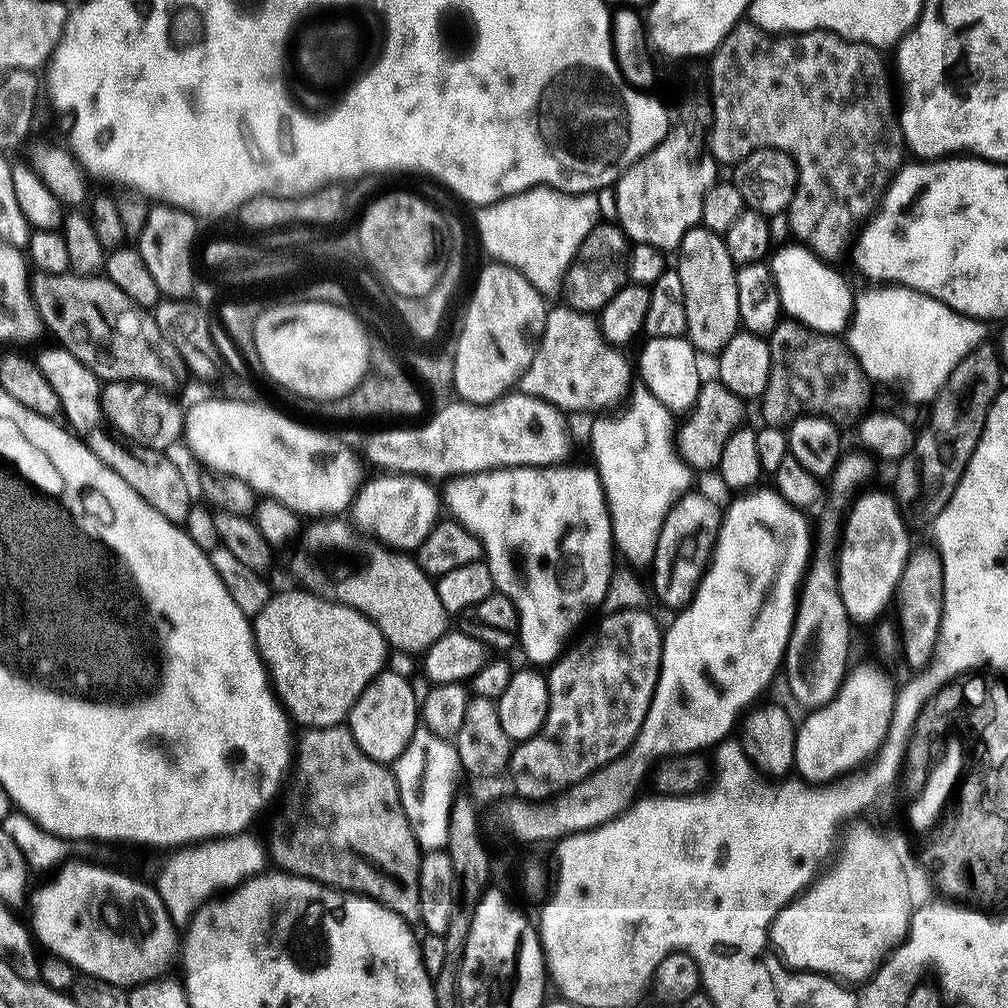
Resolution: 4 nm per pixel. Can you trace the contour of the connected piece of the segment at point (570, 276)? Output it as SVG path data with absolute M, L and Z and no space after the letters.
M612 222L597 223L586 234L582 246L578 246L576 257L566 270L562 281L563 303L575 312L599 313L625 285L629 252L630 241L621 228Z

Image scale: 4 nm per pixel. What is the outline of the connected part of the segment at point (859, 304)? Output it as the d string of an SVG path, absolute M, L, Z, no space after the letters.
M899 286L879 288L882 289L878 292L868 292L865 296L855 297L854 311L846 328L847 347L869 381L877 385L878 383L893 384L894 387L904 391L906 399L913 400L916 404L927 405L939 396L954 366L958 366L958 362L962 362L962 358L966 358L970 350L985 343L985 321L976 320L972 316L964 316L961 312L956 312L950 306L946 306L941 300L927 296L925 292L916 292L912 288Z

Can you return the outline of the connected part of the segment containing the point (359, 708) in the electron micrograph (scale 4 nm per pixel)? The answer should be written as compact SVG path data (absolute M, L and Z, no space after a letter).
M379 672L362 690L348 711L346 727L354 742L367 756L381 762L394 762L400 757L418 727L418 692L400 672Z

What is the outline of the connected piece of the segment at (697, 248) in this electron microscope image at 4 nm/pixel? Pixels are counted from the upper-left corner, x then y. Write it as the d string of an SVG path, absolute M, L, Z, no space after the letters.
M703 226L694 227L685 234L675 256L674 270L678 278L682 278L682 294L686 302L686 336L697 353L718 354L741 327L736 281L738 265L726 250L723 235Z

